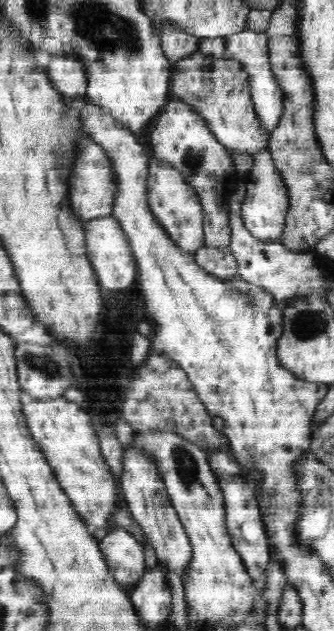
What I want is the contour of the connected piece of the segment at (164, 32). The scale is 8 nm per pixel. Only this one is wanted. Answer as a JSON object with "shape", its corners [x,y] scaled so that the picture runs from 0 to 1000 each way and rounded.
{"shape":[[[500,33],[482,40],[479,60],[482,79],[491,81],[503,95],[518,100],[590,82],[602,63],[596,59],[527,46],[527,41],[515,36],[500,36]]]}

